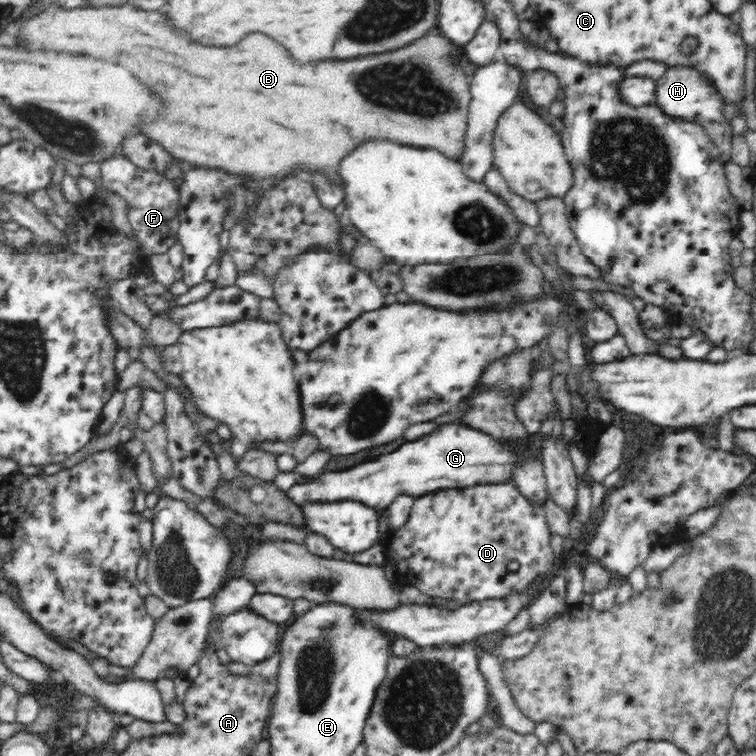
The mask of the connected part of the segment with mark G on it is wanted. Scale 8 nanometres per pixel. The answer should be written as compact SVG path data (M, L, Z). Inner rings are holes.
M451 422L434 430L430 436L402 444L396 452L384 454L376 462L350 466L346 472L326 472L312 480L298 482L285 495L301 508L359 502L380 514L389 514L390 518L390 508L399 496L417 499L442 489L466 489L482 482L502 483L511 476L516 460L508 446L500 446L492 437L460 422Z

